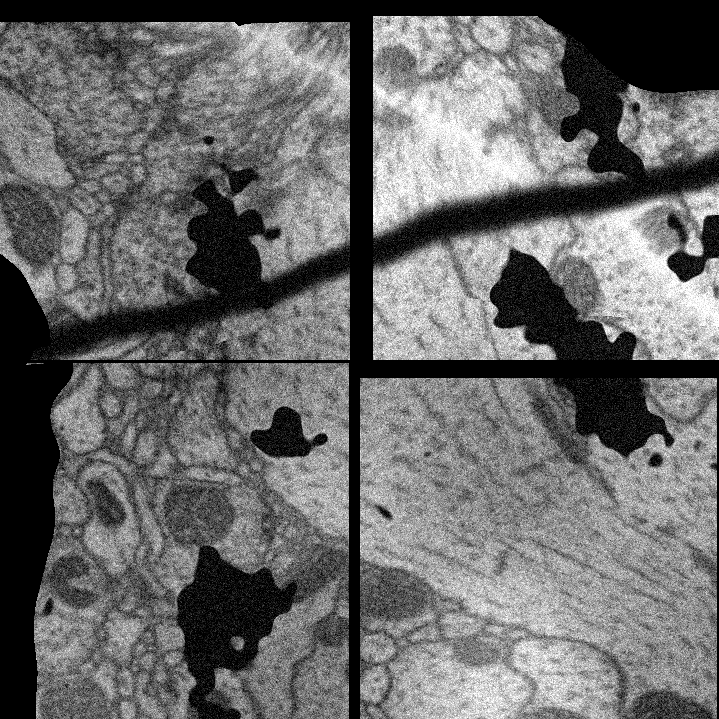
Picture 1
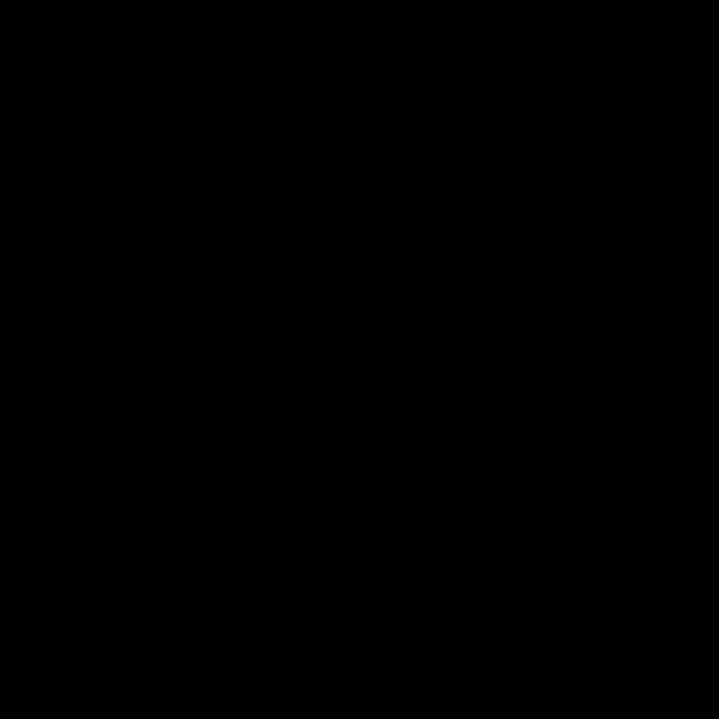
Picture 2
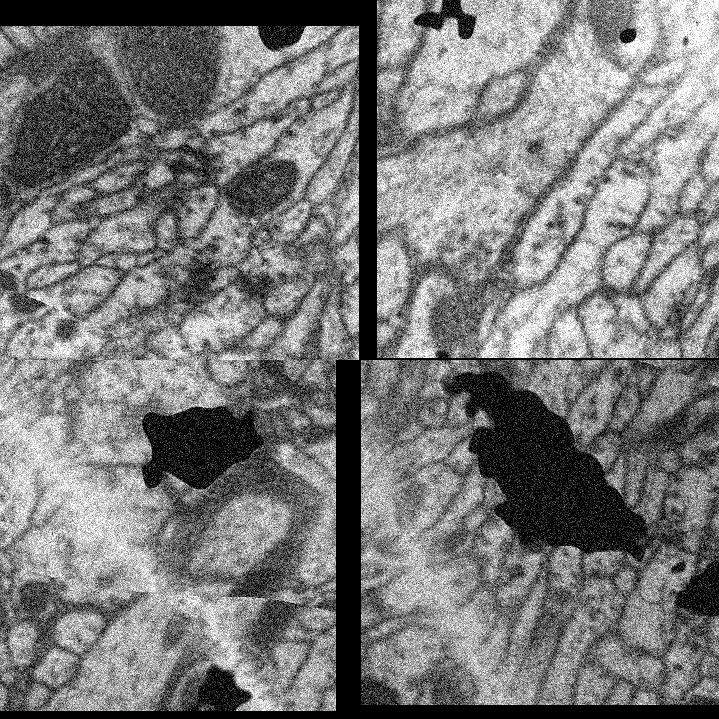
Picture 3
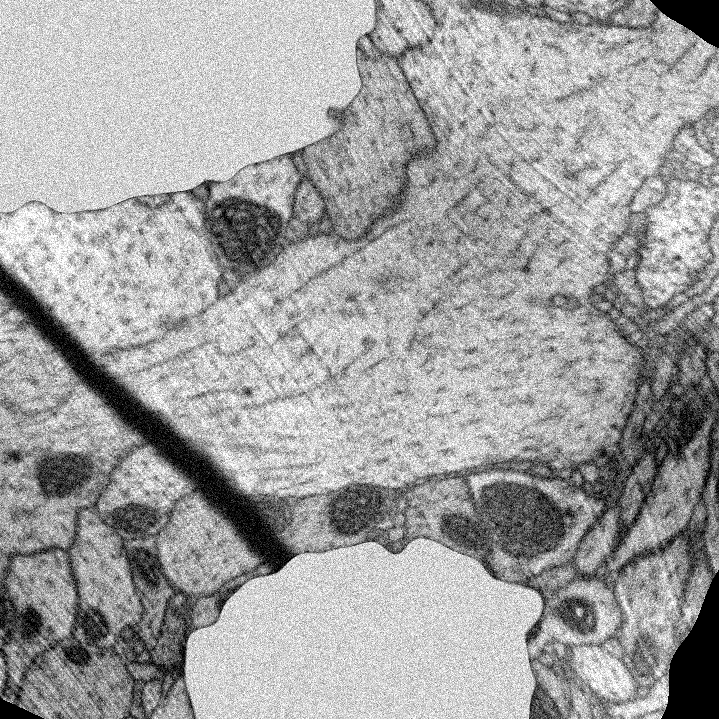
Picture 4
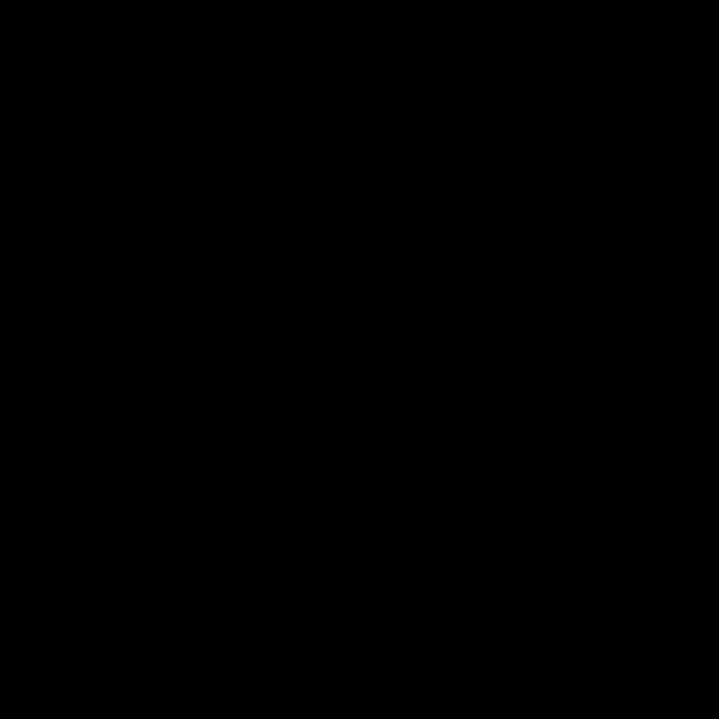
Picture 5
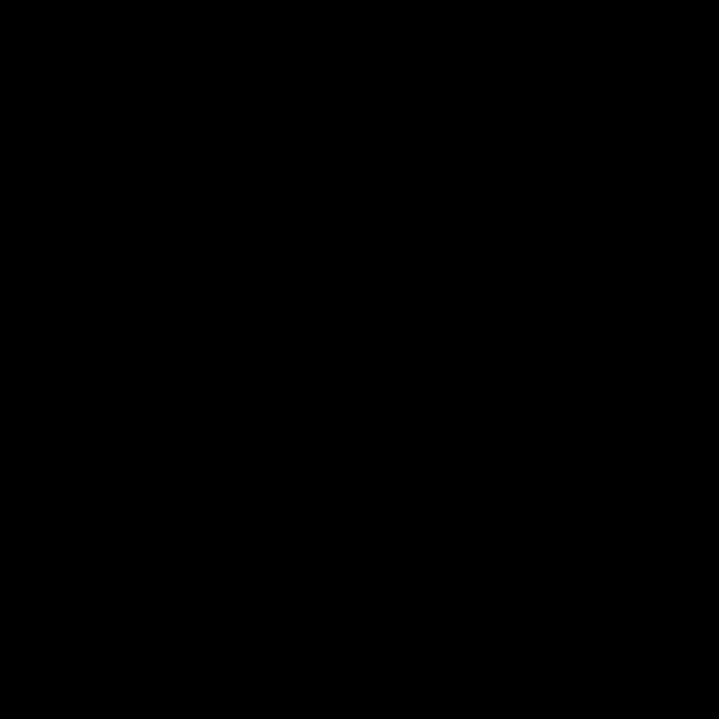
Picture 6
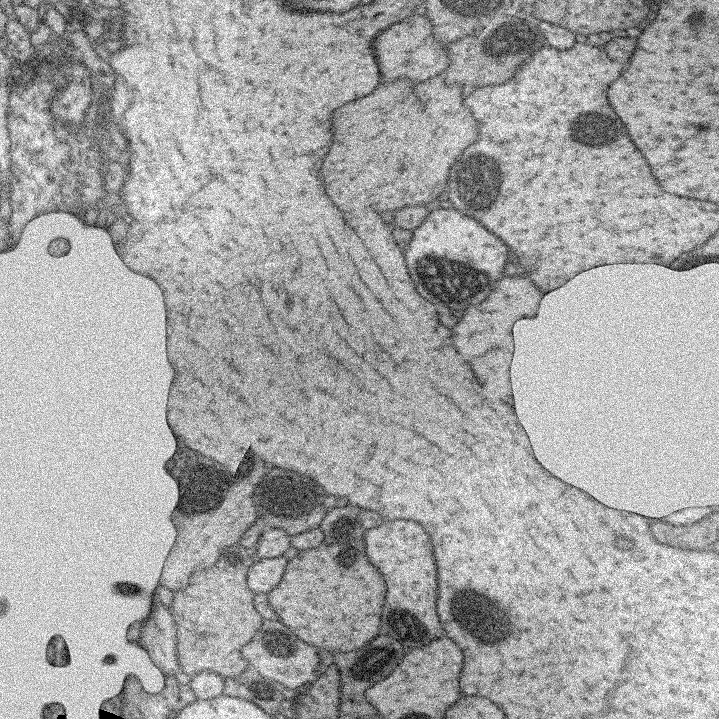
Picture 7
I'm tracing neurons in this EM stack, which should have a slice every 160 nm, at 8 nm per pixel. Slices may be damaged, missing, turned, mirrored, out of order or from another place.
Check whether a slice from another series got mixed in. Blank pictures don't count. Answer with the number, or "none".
3

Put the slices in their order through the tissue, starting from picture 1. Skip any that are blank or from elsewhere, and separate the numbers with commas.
1, 7, 4

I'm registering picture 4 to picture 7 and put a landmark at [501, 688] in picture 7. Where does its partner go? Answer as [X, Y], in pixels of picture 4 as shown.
[7, 524]

